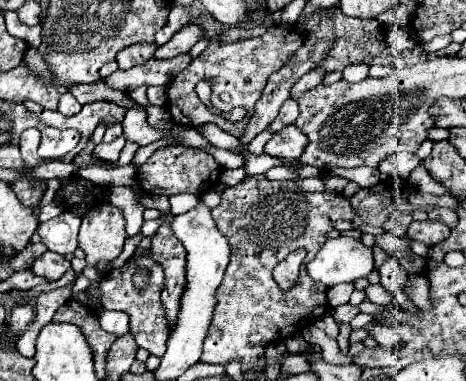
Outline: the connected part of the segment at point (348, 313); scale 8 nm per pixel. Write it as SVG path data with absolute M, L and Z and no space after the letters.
M342 304L342 306L336 308L334 318L340 320L340 322L344 322L344 324L348 324L348 322L358 314L358 312L360 312L360 310L358 310L356 306L352 306L352 304Z

